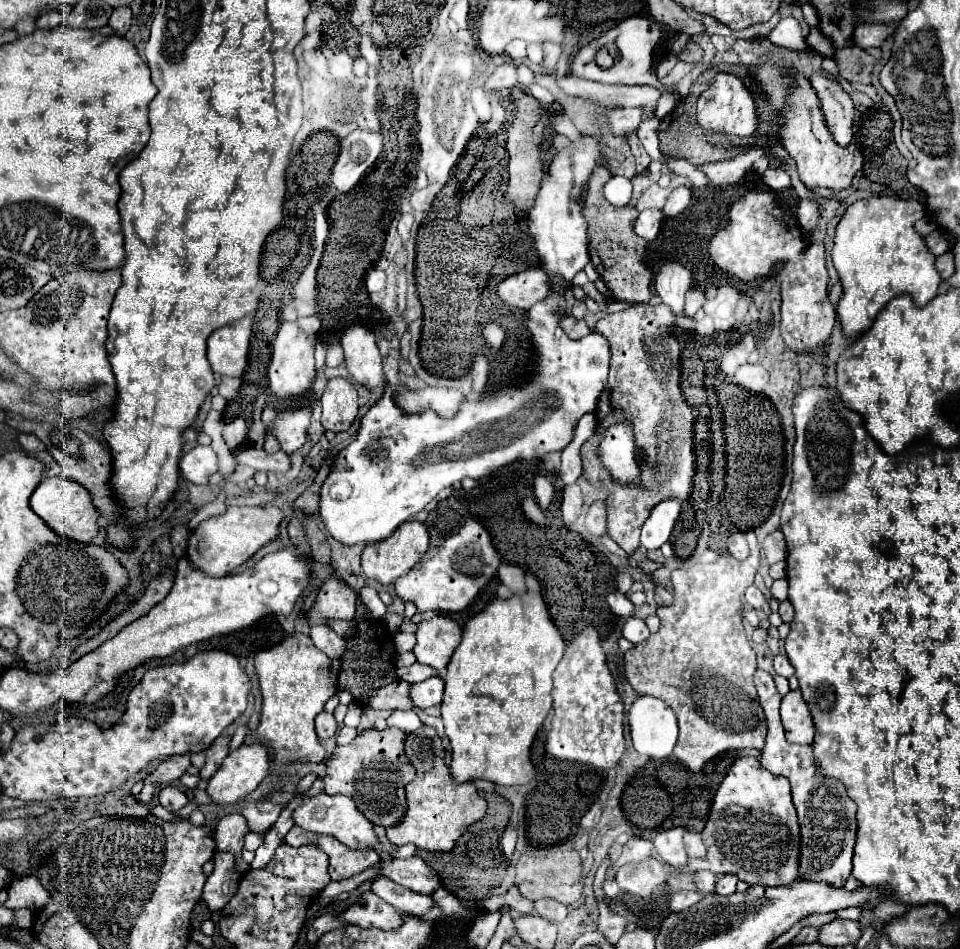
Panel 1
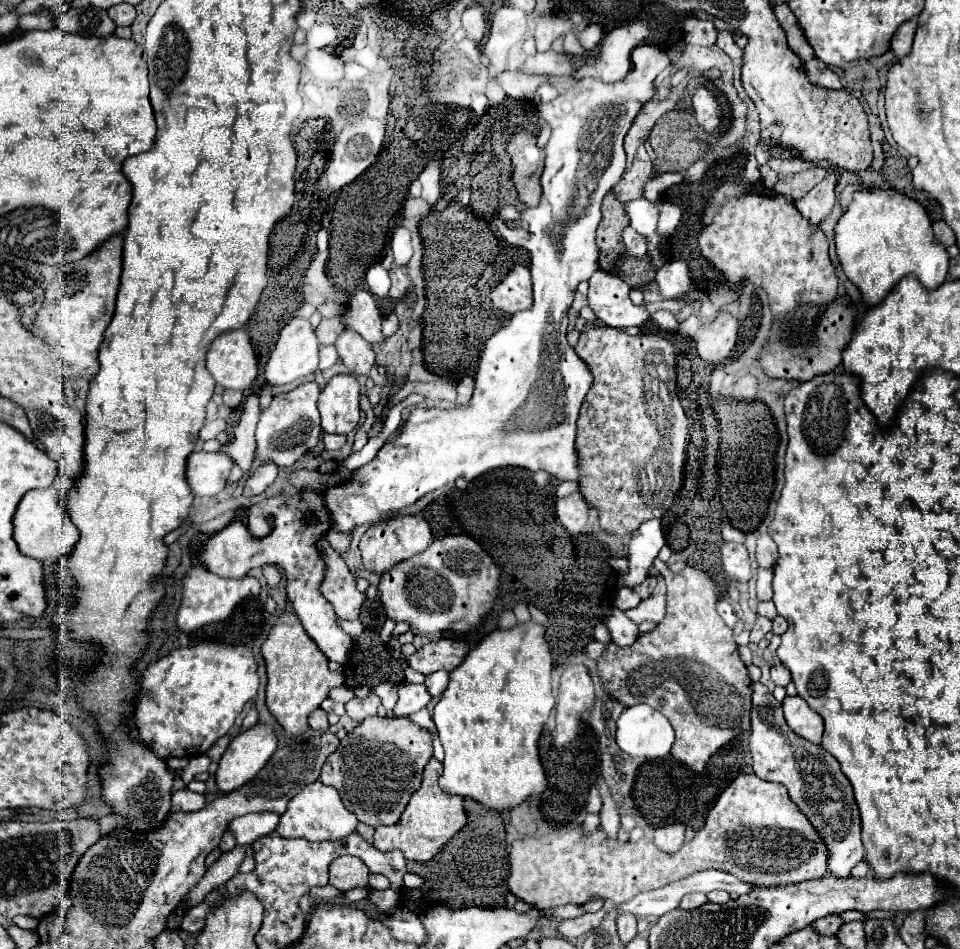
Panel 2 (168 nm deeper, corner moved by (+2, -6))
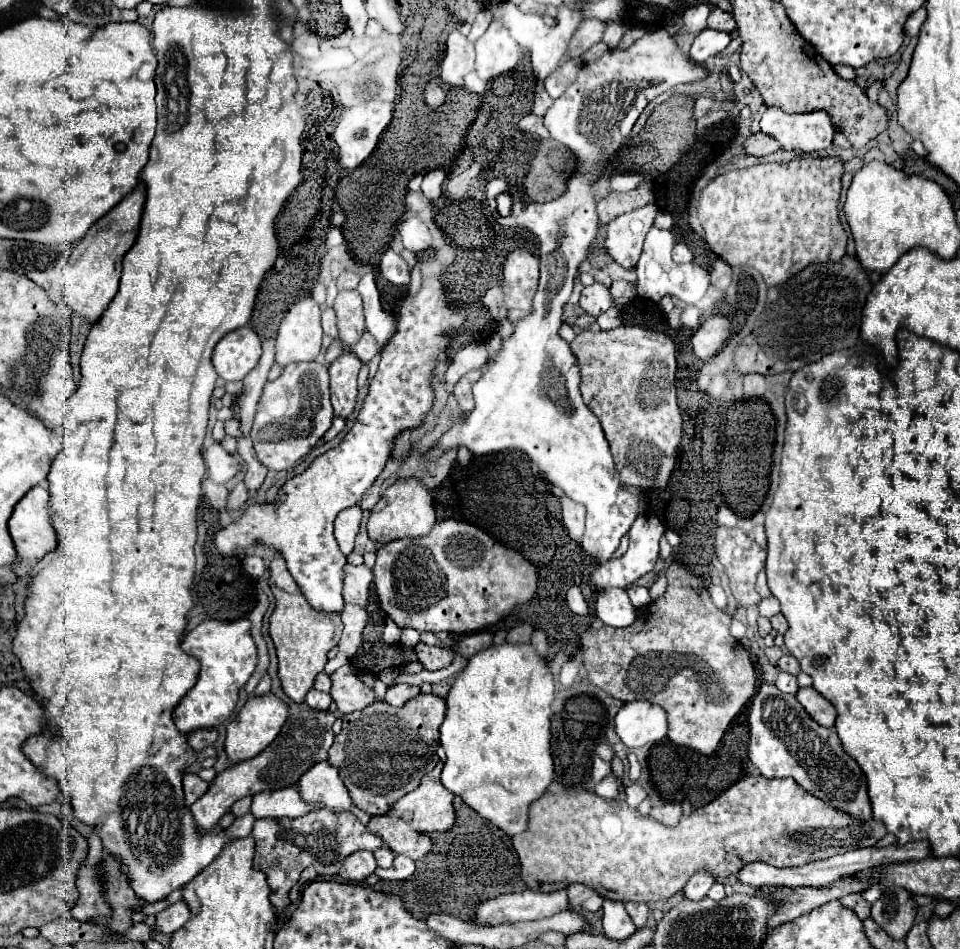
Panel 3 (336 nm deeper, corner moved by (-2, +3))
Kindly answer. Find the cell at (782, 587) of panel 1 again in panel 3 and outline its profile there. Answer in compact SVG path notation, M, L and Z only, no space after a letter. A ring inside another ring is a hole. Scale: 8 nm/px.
M768 597L768 599L762 599L760 603L760 615L764 617L774 617L776 613L780 613L780 603L776 597Z

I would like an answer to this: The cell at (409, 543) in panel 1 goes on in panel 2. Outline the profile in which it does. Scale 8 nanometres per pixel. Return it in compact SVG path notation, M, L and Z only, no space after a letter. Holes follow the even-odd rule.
M396 516L394 520L390 520L390 524L386 524L386 528L382 528L382 524L376 524L374 528L366 530L366 534L360 540L362 562L364 562L366 570L376 572L376 574L384 574L384 572L392 570L396 564L400 564L402 560L408 560L408 558L424 552L428 548L430 540L432 540L430 524L424 518Z

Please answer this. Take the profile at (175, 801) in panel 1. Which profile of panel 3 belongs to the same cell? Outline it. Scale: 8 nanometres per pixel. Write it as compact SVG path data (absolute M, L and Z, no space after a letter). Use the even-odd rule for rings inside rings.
M186 773L184 775L184 797L186 797L186 805L192 805L194 801L198 801L206 791L208 791L208 783L202 781L196 773Z

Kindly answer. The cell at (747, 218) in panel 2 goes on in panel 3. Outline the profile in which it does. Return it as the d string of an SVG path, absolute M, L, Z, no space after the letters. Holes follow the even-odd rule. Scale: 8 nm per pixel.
M798 155L790 163L758 163L718 175L702 189L698 203L698 219L704 229L706 243L728 265L754 267L768 287L790 279L790 275L796 275L812 261L836 261L846 253L848 239L838 217L842 175L842 157L808 159L806 155Z

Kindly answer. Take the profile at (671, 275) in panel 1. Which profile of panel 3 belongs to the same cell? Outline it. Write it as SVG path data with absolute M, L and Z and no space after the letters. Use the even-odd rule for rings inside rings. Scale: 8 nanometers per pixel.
M676 243L672 249L672 259L676 263L690 263L692 261L692 253L684 243Z

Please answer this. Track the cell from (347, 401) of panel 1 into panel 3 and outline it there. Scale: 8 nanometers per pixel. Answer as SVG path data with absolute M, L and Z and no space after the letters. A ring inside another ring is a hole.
M344 353L330 363L330 391L334 415L348 417L354 411L358 395L358 371L362 363L354 353Z

